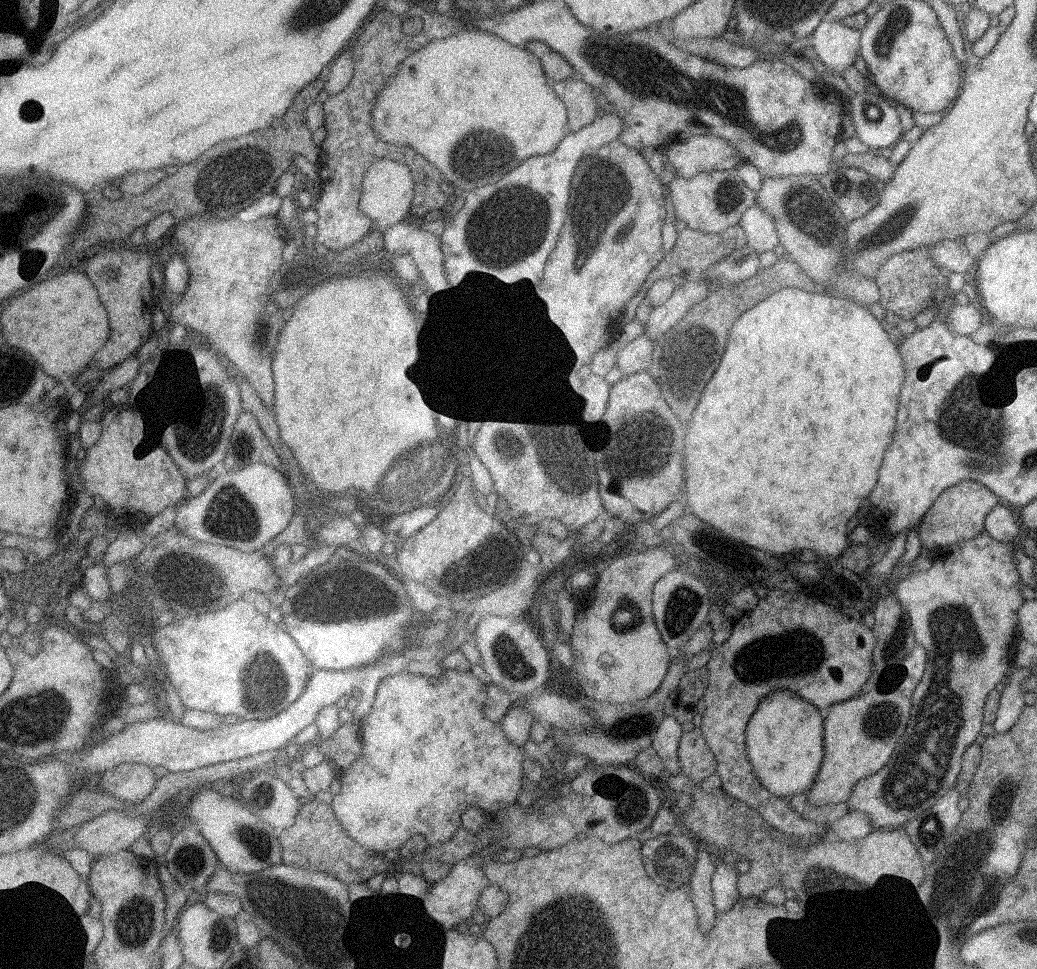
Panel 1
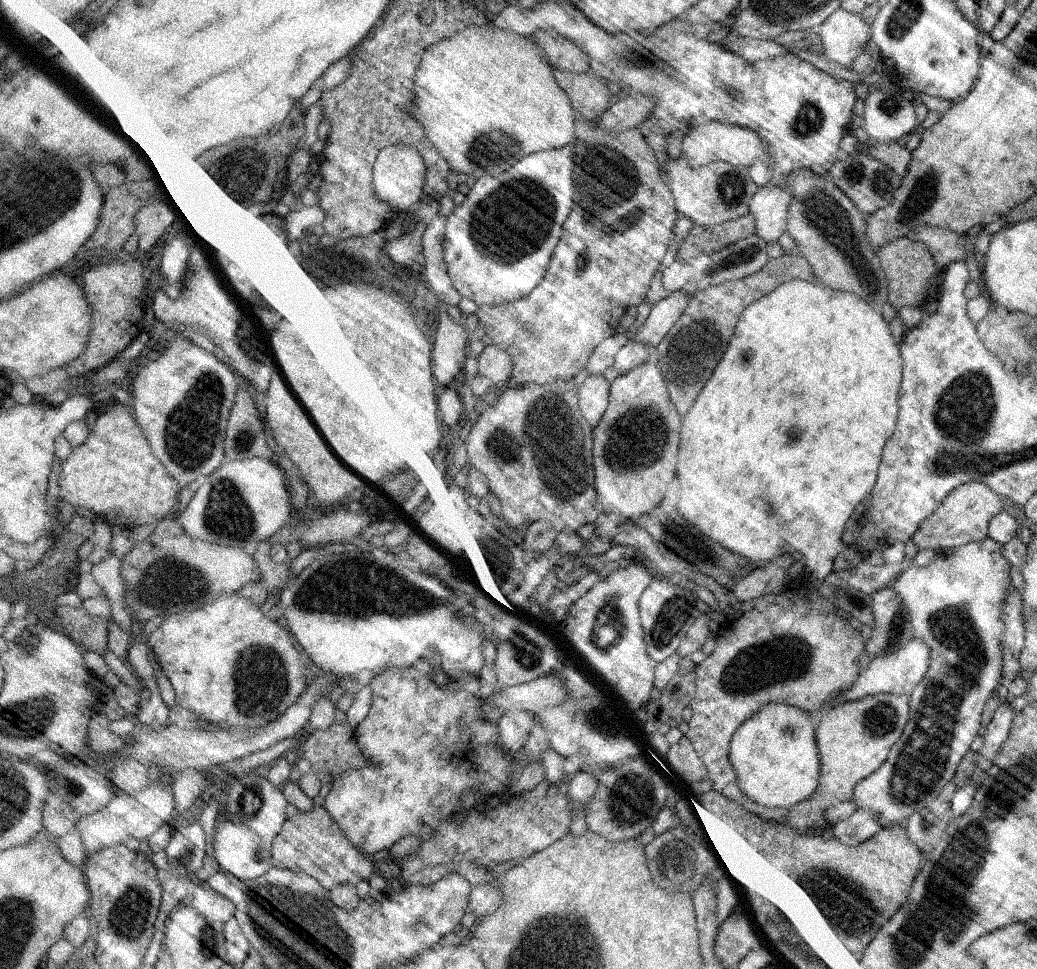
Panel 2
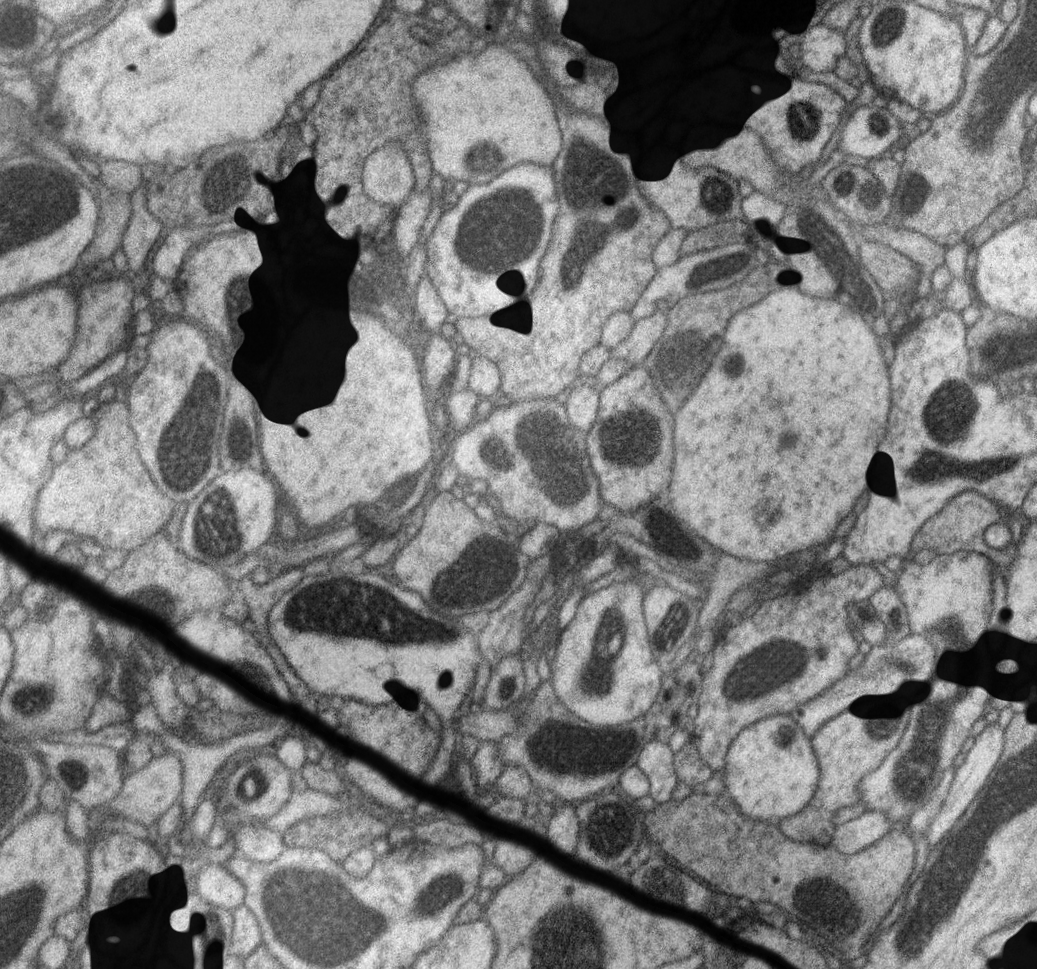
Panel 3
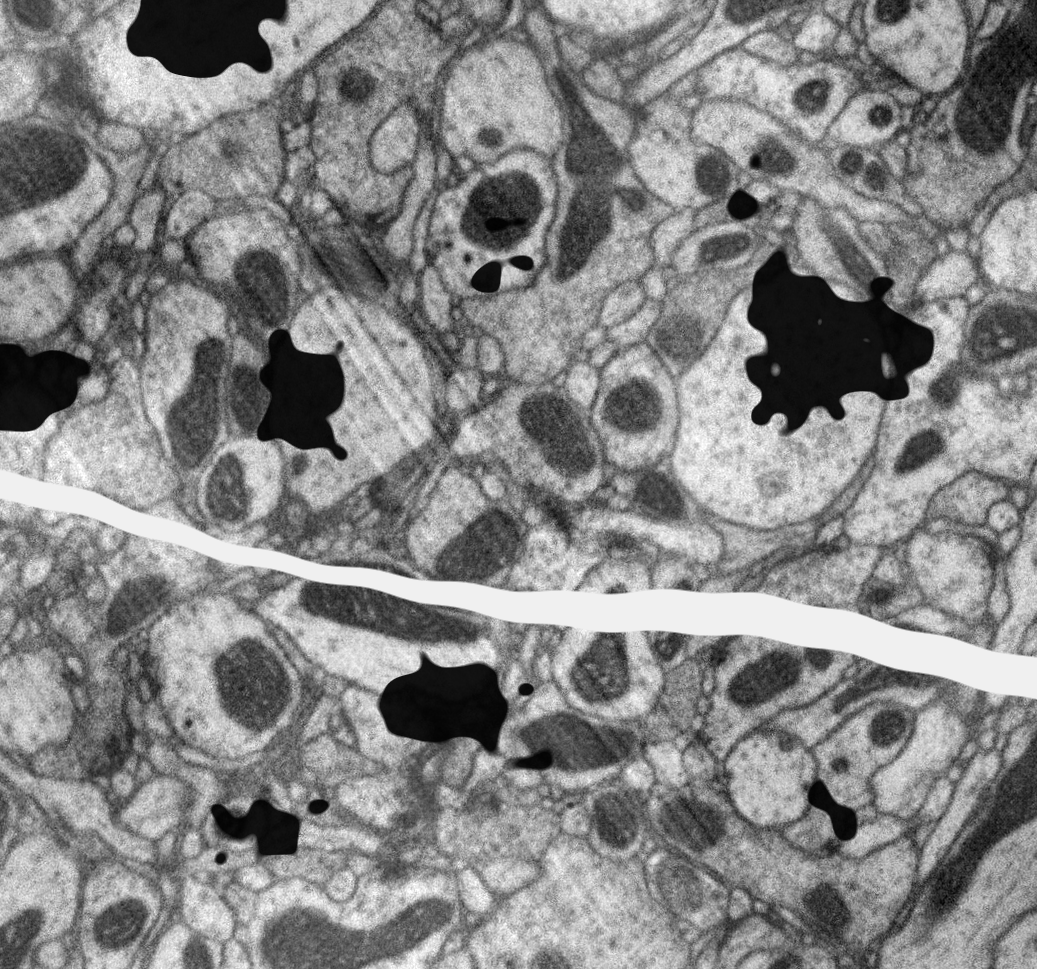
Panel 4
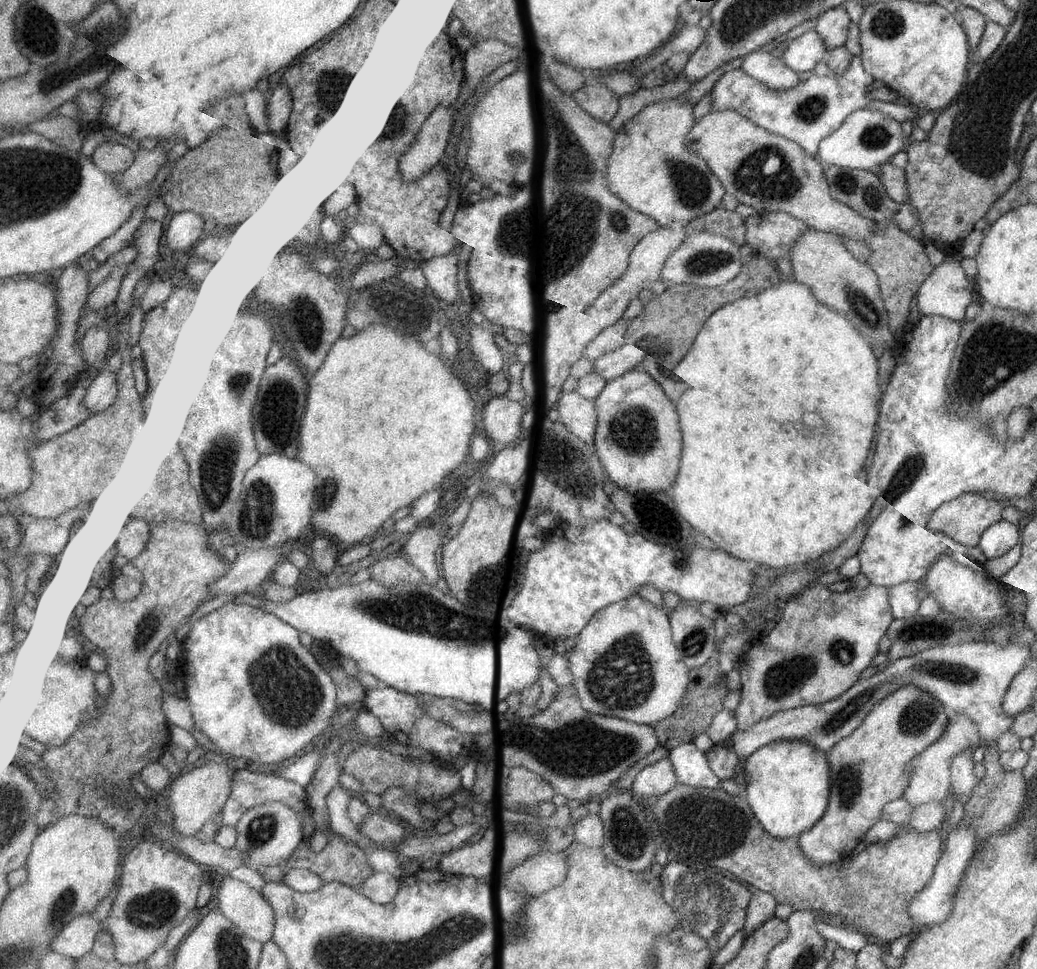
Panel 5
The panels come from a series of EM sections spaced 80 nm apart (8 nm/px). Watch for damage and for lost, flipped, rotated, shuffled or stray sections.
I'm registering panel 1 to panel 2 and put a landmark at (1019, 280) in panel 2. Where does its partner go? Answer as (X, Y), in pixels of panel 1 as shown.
(1010, 287)

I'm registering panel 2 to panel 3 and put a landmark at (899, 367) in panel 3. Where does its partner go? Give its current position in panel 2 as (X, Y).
(907, 359)

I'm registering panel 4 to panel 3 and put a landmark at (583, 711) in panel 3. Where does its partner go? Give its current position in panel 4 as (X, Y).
(591, 706)

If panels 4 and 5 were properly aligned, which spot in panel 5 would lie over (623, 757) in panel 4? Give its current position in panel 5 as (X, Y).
(643, 761)

